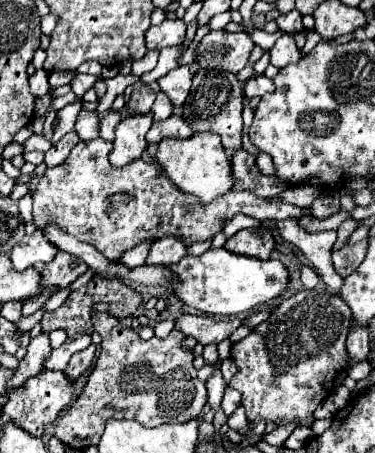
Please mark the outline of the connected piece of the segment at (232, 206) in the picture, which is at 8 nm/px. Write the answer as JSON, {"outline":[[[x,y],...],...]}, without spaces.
{"outline":[[[95,138],[91,142],[79,142],[63,164],[55,166],[55,168],[47,168],[43,176],[33,178],[29,182],[29,190],[33,192],[35,226],[57,224],[71,236],[79,238],[81,242],[95,246],[101,254],[105,254],[109,260],[115,262],[121,258],[121,254],[125,250],[133,248],[141,240],[157,240],[165,234],[177,236],[177,238],[185,240],[187,244],[211,240],[217,232],[223,230],[225,222],[229,222],[239,212],[253,216],[261,222],[283,220],[283,218],[301,218],[301,216],[313,218],[311,208],[299,208],[289,202],[259,198],[259,196],[253,196],[253,192],[249,192],[249,190],[243,190],[243,192],[229,190],[225,196],[219,196],[211,204],[197,204],[197,196],[185,196],[185,192],[179,192],[179,188],[175,184],[171,184],[171,180],[167,176],[161,176],[161,168],[157,168],[155,162],[143,162],[141,158],[137,158],[123,168],[111,166],[111,162],[109,162],[111,150],[113,150],[113,142],[105,142],[103,138]]]}

